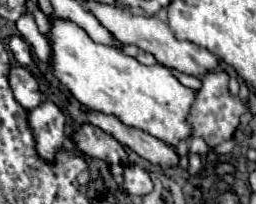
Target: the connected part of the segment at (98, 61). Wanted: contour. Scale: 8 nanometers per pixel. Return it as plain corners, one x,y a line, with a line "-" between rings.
62,17
48,19
50,35
46,35
46,39
50,43
50,69
74,99
92,111
112,113
122,123
142,129
170,147
176,147
180,139
190,137
186,115
194,101
194,91
184,87
168,67
146,67
110,45
94,43
74,21

